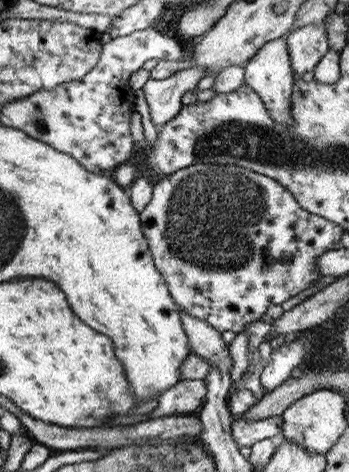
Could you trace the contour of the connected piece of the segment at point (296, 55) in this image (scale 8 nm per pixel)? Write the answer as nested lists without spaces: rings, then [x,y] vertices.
[[[325,21],[303,25],[285,37],[292,75],[314,70],[327,51]]]

